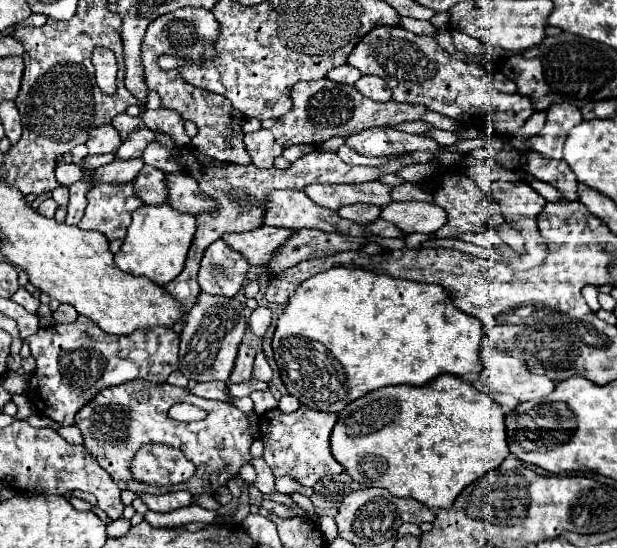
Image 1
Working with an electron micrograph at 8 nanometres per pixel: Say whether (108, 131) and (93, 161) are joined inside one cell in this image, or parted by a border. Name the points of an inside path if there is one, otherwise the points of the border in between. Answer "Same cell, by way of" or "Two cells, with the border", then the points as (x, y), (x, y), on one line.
Two cells, with the border (89, 154), (101, 155), (104, 153), (111, 153), (114, 151), (117, 152)

